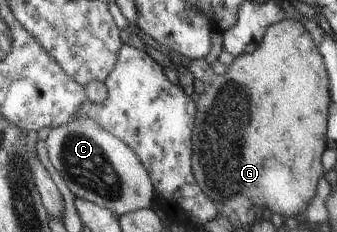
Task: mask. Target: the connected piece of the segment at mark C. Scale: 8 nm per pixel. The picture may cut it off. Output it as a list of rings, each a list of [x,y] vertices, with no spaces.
[[[76,118],[50,128],[44,143],[48,161],[75,197],[109,209],[117,216],[148,208],[156,198],[148,172],[138,156],[114,134],[93,122],[93,119]]]

